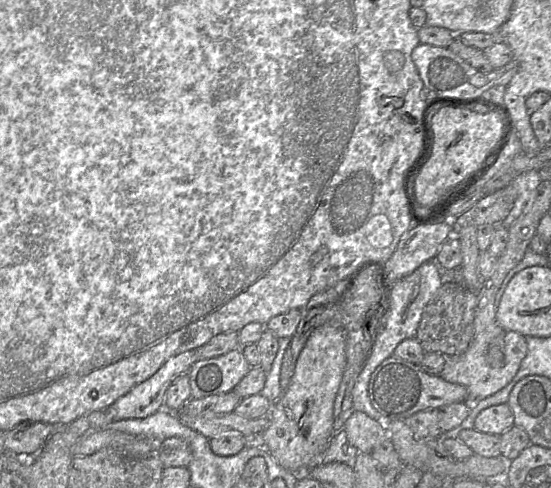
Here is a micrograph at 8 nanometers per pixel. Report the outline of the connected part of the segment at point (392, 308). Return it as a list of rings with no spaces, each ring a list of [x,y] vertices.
[[[430,260],[425,262],[420,267],[418,267],[415,271],[413,271],[411,274],[392,283],[390,306],[389,306],[389,311],[386,314],[385,326],[382,329],[382,332],[380,332],[376,337],[373,348],[371,349],[371,354],[368,360],[364,363],[362,371],[357,377],[355,386],[352,390],[353,410],[363,412],[366,415],[368,415],[370,418],[380,423],[385,423],[386,421],[392,421],[392,420],[384,421],[384,417],[372,406],[368,395],[368,385],[369,385],[370,377],[374,372],[374,370],[384,360],[386,360],[387,358],[393,355],[394,349],[397,347],[399,343],[401,343],[405,339],[416,338],[418,326],[422,318],[422,313],[425,307],[430,302],[430,300],[434,297],[434,295],[442,285],[443,282],[441,278],[441,267],[435,260]]]

